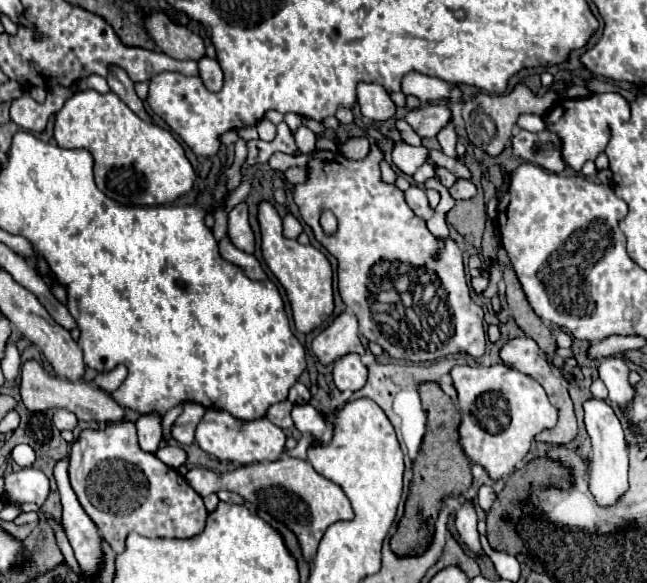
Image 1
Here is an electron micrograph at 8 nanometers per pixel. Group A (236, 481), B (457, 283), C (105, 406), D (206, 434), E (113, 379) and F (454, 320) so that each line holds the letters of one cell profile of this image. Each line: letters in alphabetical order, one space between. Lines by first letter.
A
B F
C
D
E

